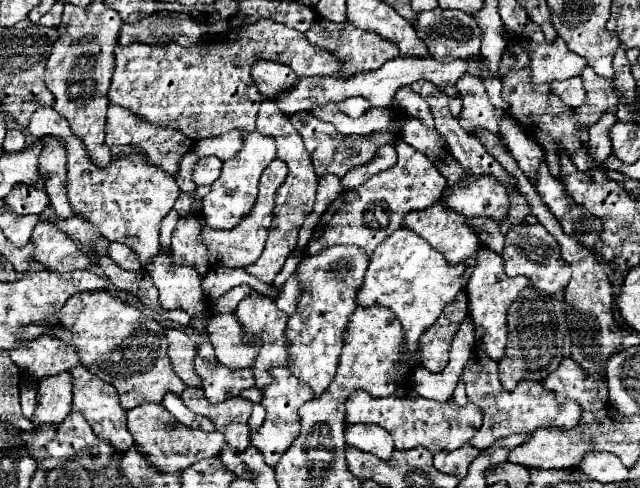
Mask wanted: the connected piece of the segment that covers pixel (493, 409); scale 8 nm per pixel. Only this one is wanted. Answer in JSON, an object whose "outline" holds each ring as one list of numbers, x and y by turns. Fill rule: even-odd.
{"outline":[[473,350,471,358,467,360,461,380,467,390,469,402,477,404,483,412,483,426,471,438,471,444,479,450,489,448,495,440,511,436,511,434,531,434,537,428,573,428,581,418,581,408,577,402,565,402,565,406,557,406,557,398,545,392,541,382,519,382,513,392,503,390,497,378,497,362,489,360,485,352]]}

